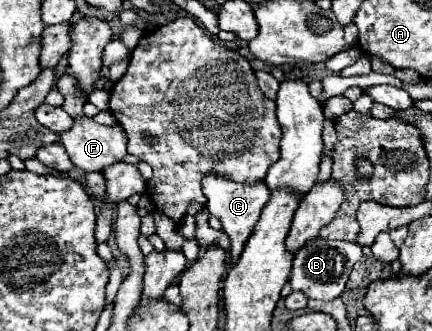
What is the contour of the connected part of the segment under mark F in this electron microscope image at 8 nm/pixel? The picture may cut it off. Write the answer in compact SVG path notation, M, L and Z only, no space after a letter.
M86 115L76 119L68 131L60 133L60 143L70 161L86 173L102 171L126 155L124 129L98 125Z

